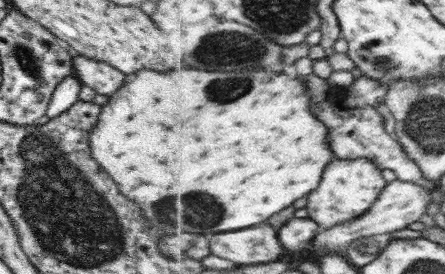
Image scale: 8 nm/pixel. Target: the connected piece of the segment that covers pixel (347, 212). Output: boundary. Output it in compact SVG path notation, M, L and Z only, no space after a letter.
M367 158L333 161L331 167L327 167L327 171L323 173L323 183L317 187L315 193L309 195L309 217L325 229L361 218L386 189L388 182L385 181L381 170L382 168Z

